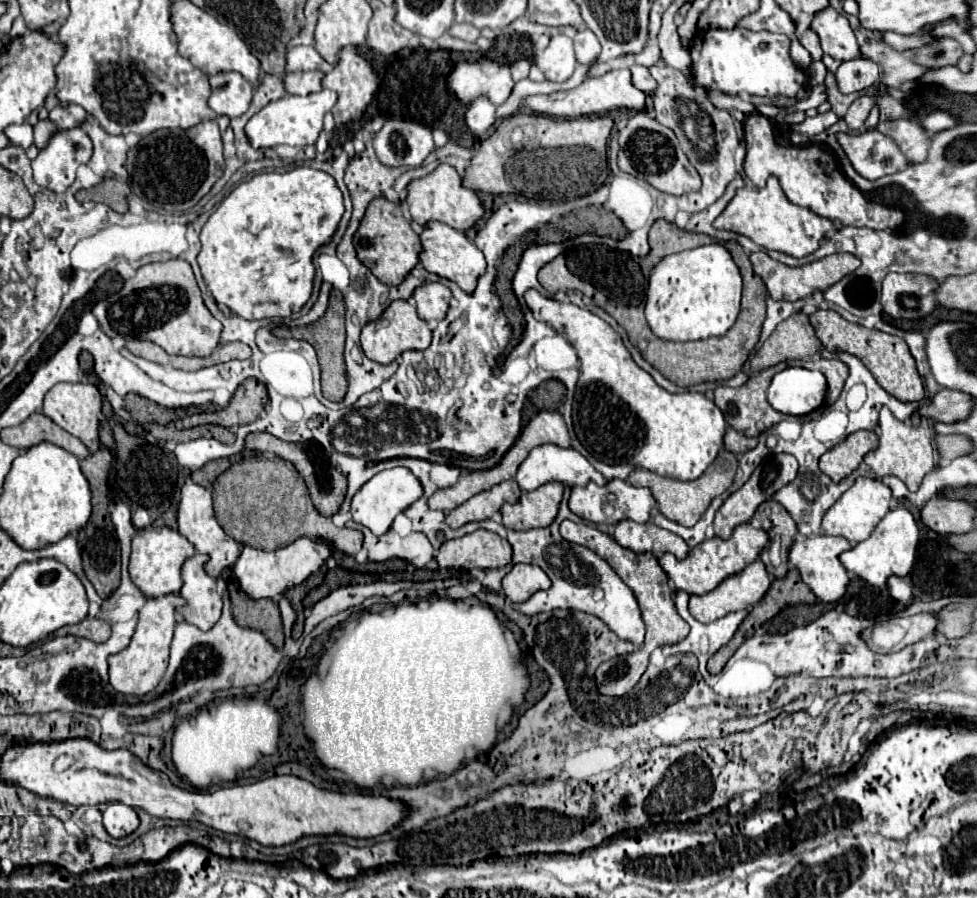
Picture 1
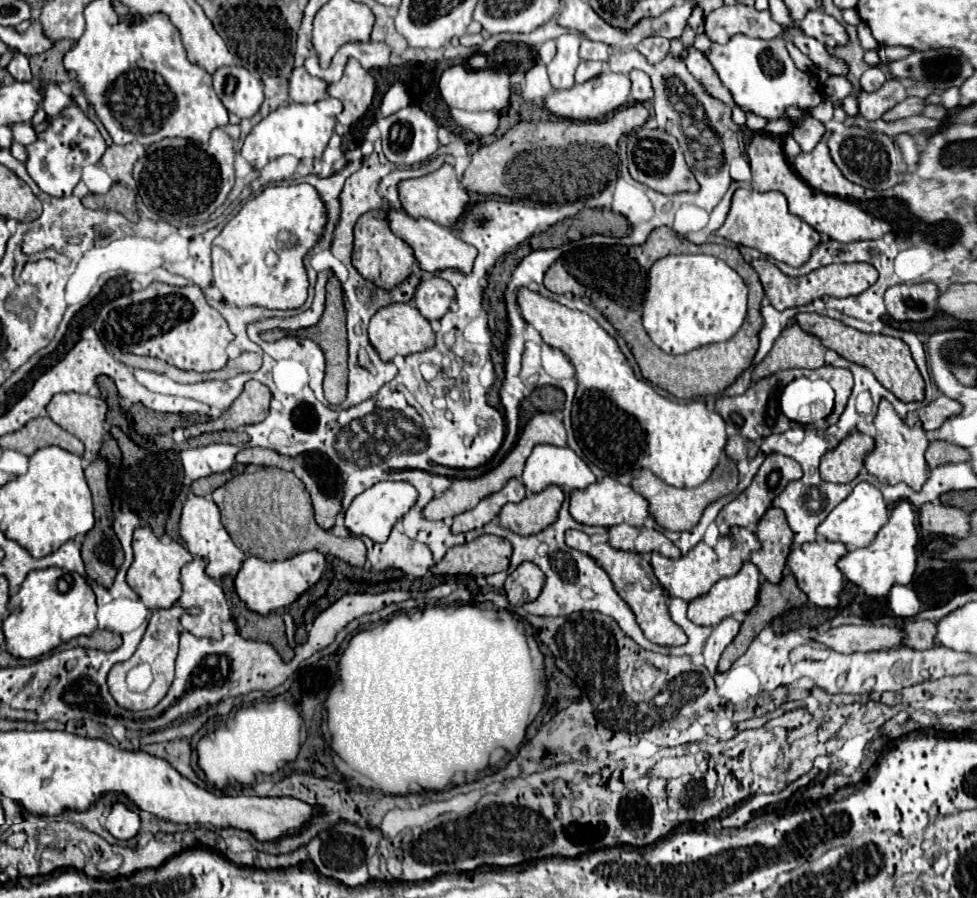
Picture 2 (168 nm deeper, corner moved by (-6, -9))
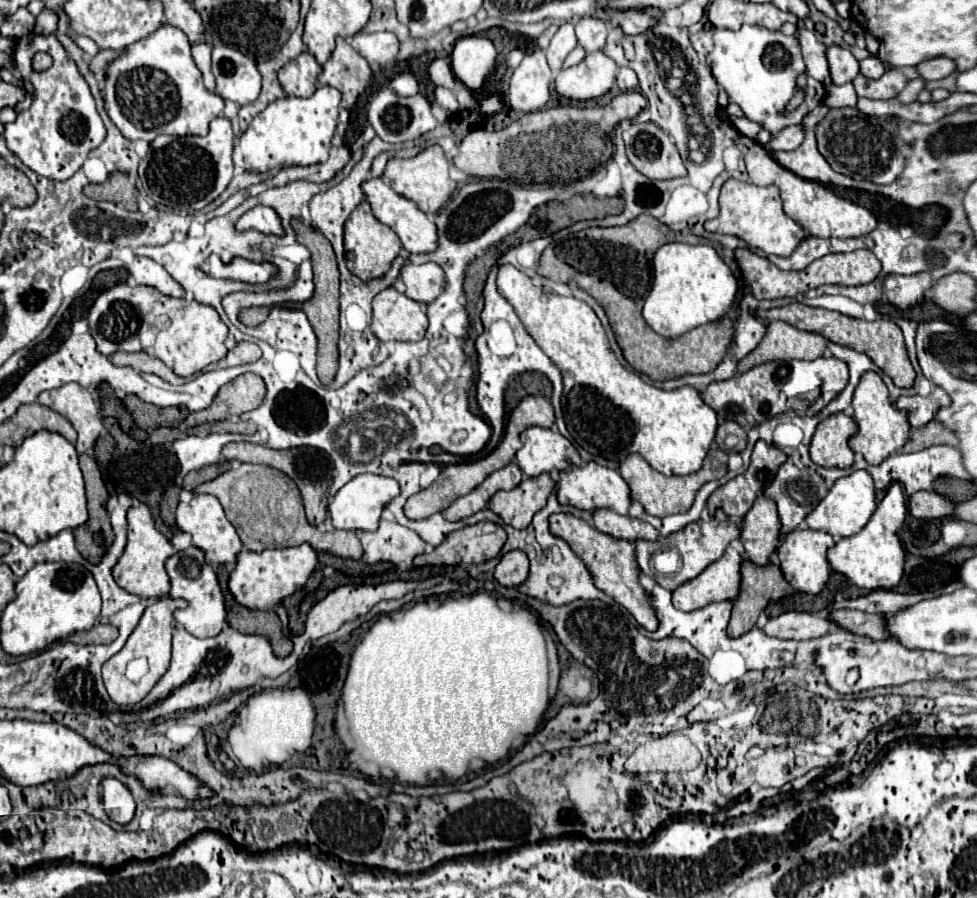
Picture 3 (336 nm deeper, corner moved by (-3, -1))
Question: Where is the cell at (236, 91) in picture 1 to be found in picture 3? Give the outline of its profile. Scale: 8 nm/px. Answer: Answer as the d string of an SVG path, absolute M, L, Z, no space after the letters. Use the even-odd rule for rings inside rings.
M219 45L213 49L215 91L239 105L253 103L261 91L261 75L255 63L239 49Z

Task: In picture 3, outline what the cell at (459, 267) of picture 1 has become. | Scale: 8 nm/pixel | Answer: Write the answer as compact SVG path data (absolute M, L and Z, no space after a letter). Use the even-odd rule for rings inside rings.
M371 177L371 179L367 179L367 181L361 185L361 189L363 189L363 193L367 195L367 201L369 201L371 209L373 209L373 215L375 215L381 223L389 225L389 227L397 233L397 237L401 239L403 247L405 247L409 253L429 253L429 251L433 251L433 249L437 247L437 227L435 227L435 223L431 223L431 221L427 219L427 215L425 215L423 211L419 211L413 201L409 201L409 199L397 195L381 177Z

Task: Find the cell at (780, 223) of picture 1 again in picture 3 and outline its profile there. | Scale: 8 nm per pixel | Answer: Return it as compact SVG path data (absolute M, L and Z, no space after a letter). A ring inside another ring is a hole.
M727 179L721 187L719 195L719 217L705 221L705 229L711 233L735 235L743 239L749 247L761 249L767 255L781 255L787 257L793 249L803 241L803 229L785 215L781 207L781 195L775 185L759 187L753 183L743 183L737 179Z

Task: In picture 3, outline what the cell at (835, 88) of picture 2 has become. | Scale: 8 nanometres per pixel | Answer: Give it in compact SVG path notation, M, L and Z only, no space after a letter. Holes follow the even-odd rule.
M889 69L879 79L867 79L863 75L853 79L857 95L869 99L893 99L905 89L907 83L909 79L899 69Z

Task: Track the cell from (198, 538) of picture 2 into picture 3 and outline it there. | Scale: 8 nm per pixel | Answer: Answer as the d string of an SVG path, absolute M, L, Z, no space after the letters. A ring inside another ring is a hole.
M195 495L189 503L179 503L177 507L177 525L181 531L193 537L193 545L205 551L209 565L233 565L241 551L241 539L235 527L227 521L225 511L215 495Z

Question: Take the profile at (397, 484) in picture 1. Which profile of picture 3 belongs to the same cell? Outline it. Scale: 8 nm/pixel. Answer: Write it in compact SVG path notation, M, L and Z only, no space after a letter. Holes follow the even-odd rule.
M371 473L357 475L333 495L333 499L327 505L327 513L329 513L335 529L375 531L379 525L379 517L381 517L383 507L397 495L399 495L399 485L395 479L383 477L383 475L371 475Z

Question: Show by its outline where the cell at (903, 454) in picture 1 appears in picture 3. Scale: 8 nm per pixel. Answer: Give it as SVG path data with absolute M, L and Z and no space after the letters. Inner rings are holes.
M875 371L863 373L855 393L853 393L853 409L855 409L855 423L857 423L857 433L849 439L849 447L855 453L861 453L869 465L879 465L885 457L897 453L907 437L909 437L909 421L907 413L899 411L891 401L885 383Z

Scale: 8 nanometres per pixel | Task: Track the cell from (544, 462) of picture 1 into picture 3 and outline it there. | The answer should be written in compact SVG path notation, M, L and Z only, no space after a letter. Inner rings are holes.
M529 427L521 433L523 447L517 451L515 461L527 477L537 477L553 469L563 471L571 465L581 465L577 449L559 431L545 427Z

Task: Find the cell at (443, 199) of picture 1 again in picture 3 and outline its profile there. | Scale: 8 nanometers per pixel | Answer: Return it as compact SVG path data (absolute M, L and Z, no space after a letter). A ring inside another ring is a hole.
M431 145L431 147L423 149L421 153L417 153L415 157L409 157L409 159L399 159L399 157L389 159L387 167L383 171L383 177L389 177L391 187L401 197L415 201L423 213L437 213L457 187L457 183L449 177L449 163L447 163L445 153L439 145Z

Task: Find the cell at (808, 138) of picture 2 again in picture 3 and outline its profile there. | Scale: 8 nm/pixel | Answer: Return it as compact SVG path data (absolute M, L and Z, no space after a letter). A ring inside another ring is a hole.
M793 125L793 127L785 127L781 129L779 133L775 133L769 143L765 145L765 148L770 151L791 151L791 149L797 149L803 141L803 135L805 131L801 129L801 125Z

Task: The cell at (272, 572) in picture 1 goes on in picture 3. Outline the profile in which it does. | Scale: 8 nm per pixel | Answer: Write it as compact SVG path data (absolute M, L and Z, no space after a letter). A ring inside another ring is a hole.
M311 545L287 547L287 549L265 549L259 553L243 549L237 557L237 565L229 575L229 591L249 609L269 609L275 603L281 603L285 597L301 589L317 565L317 553Z

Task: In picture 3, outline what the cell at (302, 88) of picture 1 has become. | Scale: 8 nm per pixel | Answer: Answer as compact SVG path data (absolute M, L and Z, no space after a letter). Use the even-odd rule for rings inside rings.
M301 53L297 59L291 59L279 69L279 83L287 95L311 97L317 89L317 75L321 65L311 53Z

